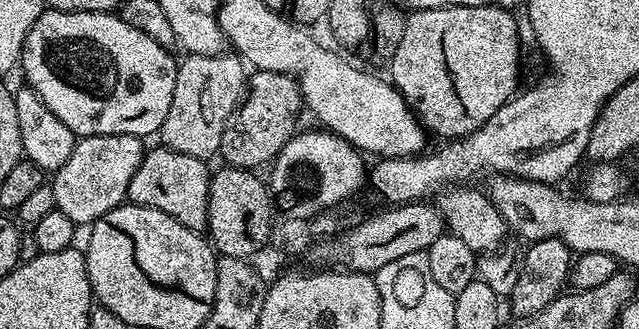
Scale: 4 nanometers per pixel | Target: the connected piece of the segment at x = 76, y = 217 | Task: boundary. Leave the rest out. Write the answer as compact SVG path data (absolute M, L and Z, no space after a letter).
M97 135L80 137L69 155L65 167L54 170L55 181L50 182L59 209L77 227L87 227L109 211L127 201L129 183L137 171L145 152L145 141L133 135Z

